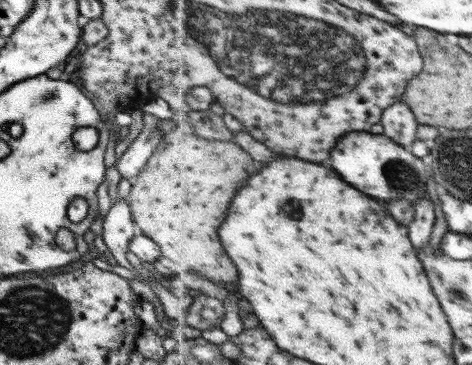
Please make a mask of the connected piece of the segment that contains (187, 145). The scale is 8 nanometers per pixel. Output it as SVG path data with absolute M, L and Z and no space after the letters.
M168 128L162 134L150 160L144 164L138 176L132 178L134 184L131 181L129 195L126 197L130 219L135 222L138 233L142 230L144 236L158 244L162 256L174 262L174 252L186 252L186 263L194 262L198 266L195 277L200 282L204 278L223 286L224 282L228 282L224 286L226 291L244 300L236 286L240 278L238 268L226 254L218 230L226 220L232 198L256 172L256 160L238 144L204 140L188 129Z

